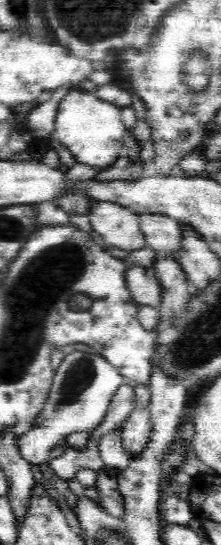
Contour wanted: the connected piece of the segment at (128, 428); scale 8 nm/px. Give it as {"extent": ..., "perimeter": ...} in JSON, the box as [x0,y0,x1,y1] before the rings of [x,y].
{"extent":[121,407,153,454],"perimeter":[[[148,407],[135,408],[130,413],[128,421],[123,424],[123,429],[121,429],[121,441],[125,451],[139,454],[147,445],[151,431],[153,431],[149,419],[151,419],[151,413]]]}

